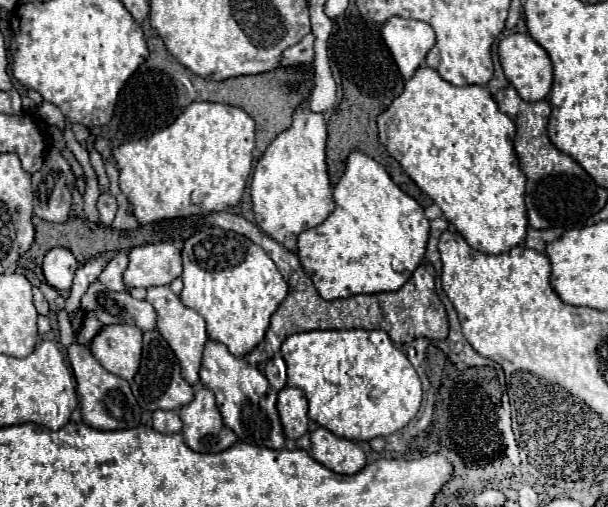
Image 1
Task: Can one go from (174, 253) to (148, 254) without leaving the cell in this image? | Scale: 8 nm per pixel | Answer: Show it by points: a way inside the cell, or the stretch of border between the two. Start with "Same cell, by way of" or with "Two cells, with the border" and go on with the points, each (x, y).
Same cell, by way of (160, 261)

